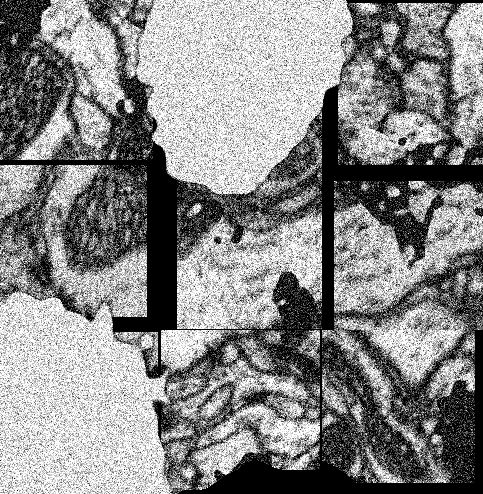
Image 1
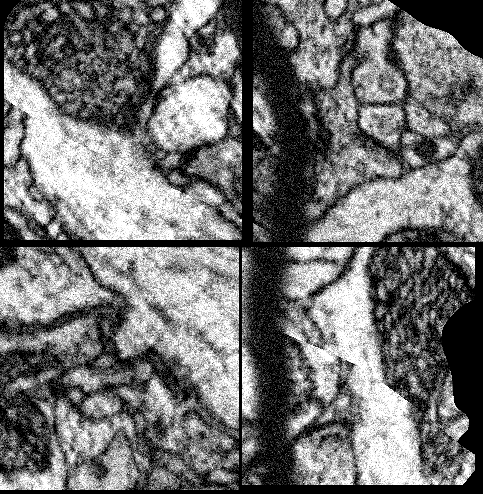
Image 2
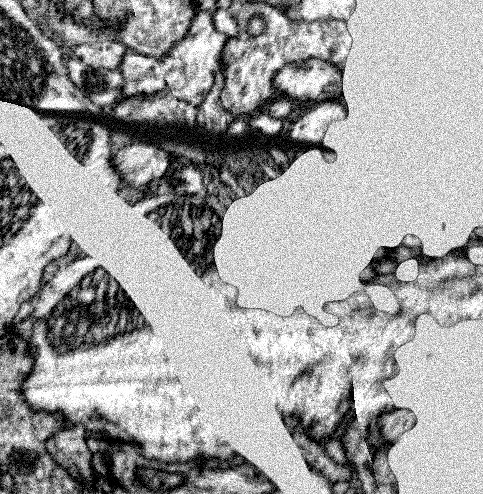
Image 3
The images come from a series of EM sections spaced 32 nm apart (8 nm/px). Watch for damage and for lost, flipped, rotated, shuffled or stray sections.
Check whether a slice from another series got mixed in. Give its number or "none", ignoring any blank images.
none

